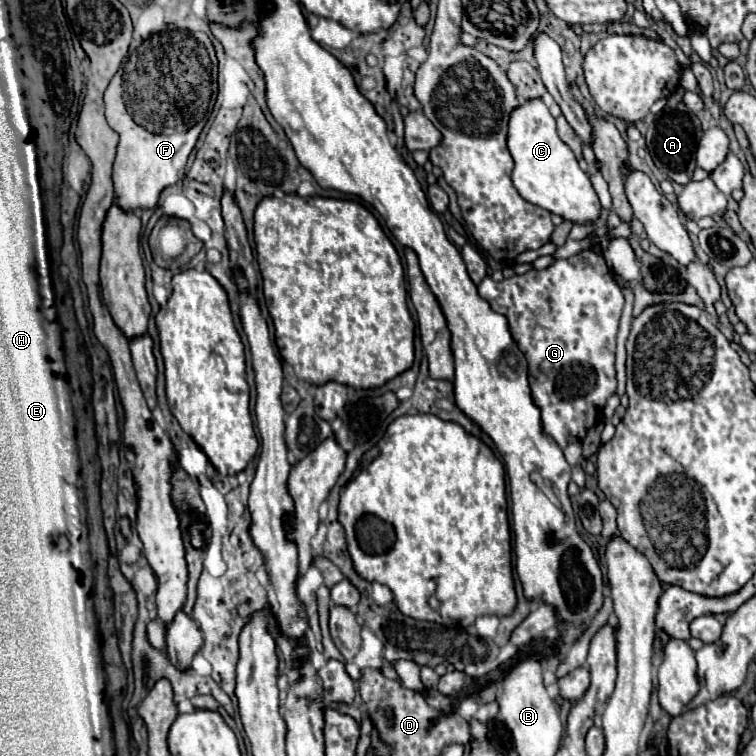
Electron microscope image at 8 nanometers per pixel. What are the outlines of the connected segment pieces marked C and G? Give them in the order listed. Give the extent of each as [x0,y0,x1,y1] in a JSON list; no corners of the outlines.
[[507,99,601,225],[477,247,625,449]]

